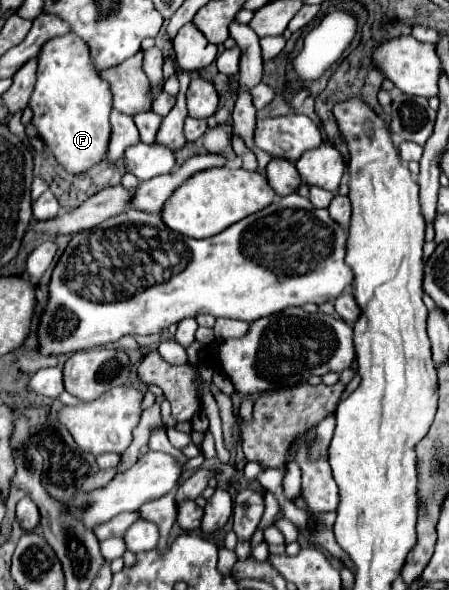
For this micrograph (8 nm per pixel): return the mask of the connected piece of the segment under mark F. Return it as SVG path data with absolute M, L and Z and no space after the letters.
M68 33L44 45L38 55L38 81L28 105L34 111L32 123L40 139L72 175L104 161L110 141L108 115L112 111L112 93L110 85L96 73L90 49L80 37Z

